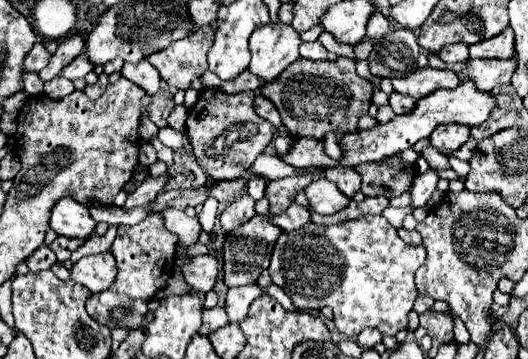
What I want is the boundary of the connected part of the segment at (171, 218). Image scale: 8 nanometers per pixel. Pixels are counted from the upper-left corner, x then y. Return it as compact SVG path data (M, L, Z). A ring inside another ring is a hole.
M175 207L163 209L161 215L165 219L165 227L179 237L181 247L189 247L189 245L199 241L199 235L203 233L203 227L201 227L197 215L189 217L189 215L185 215L183 211L179 211Z

